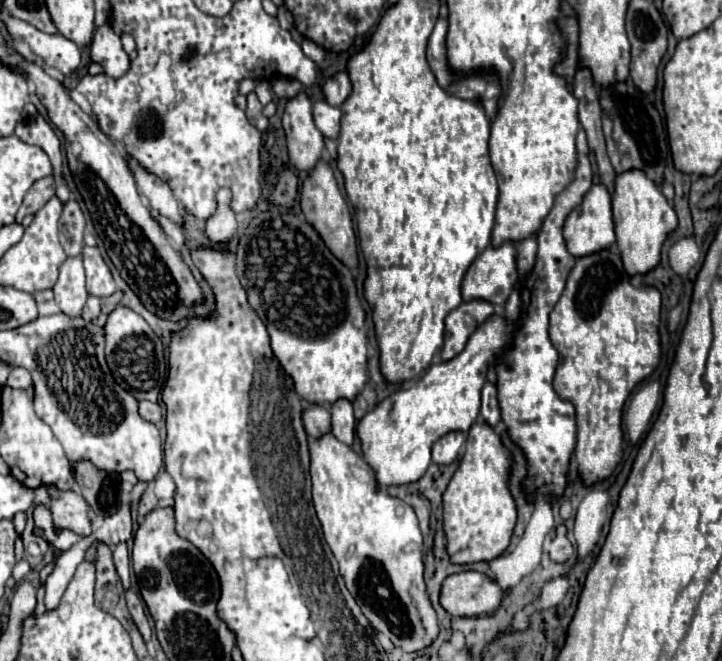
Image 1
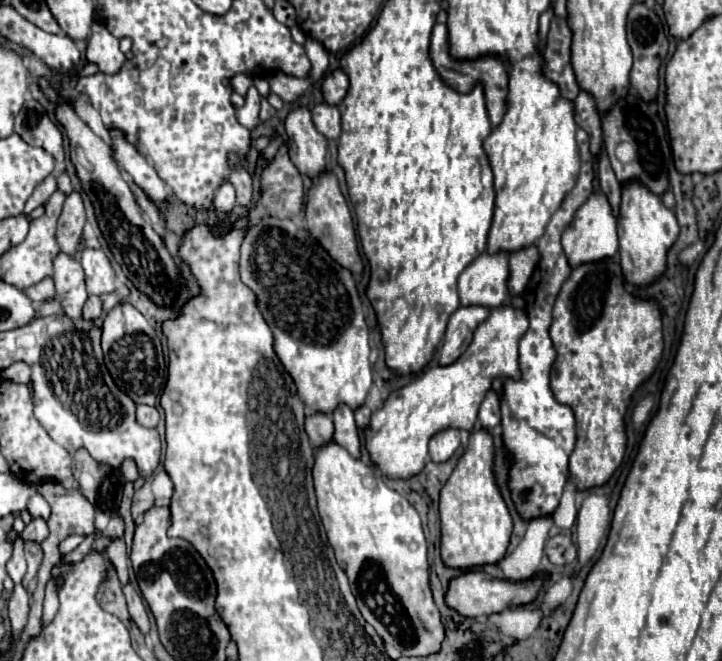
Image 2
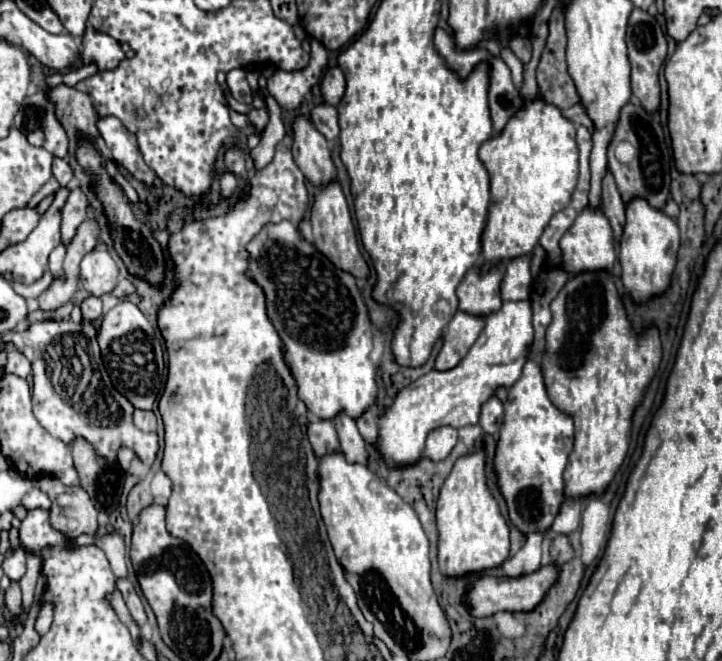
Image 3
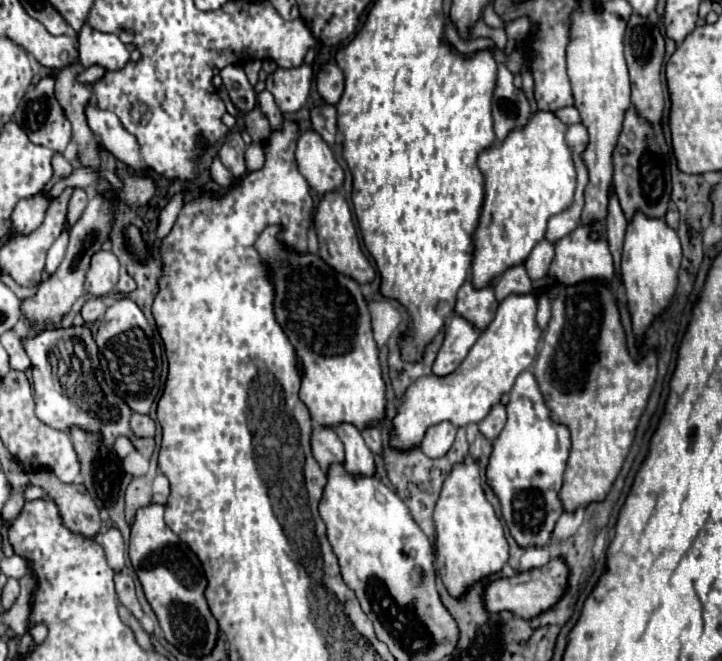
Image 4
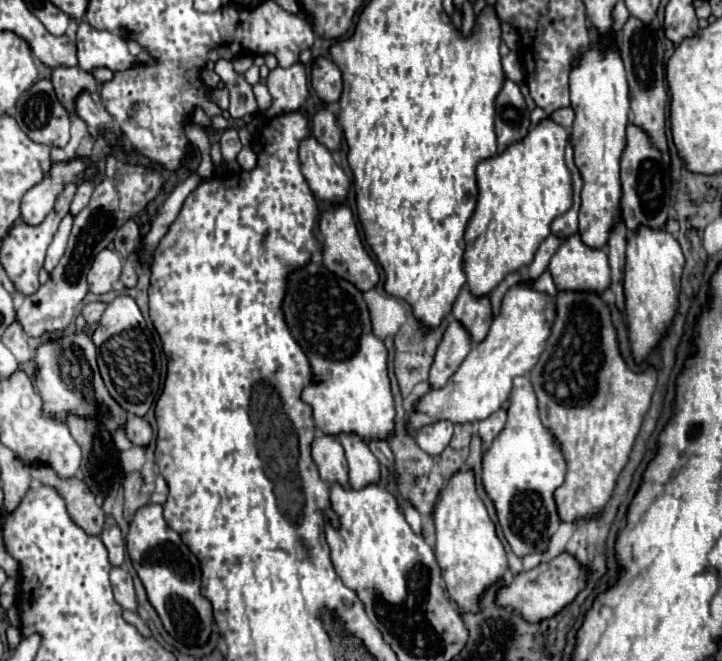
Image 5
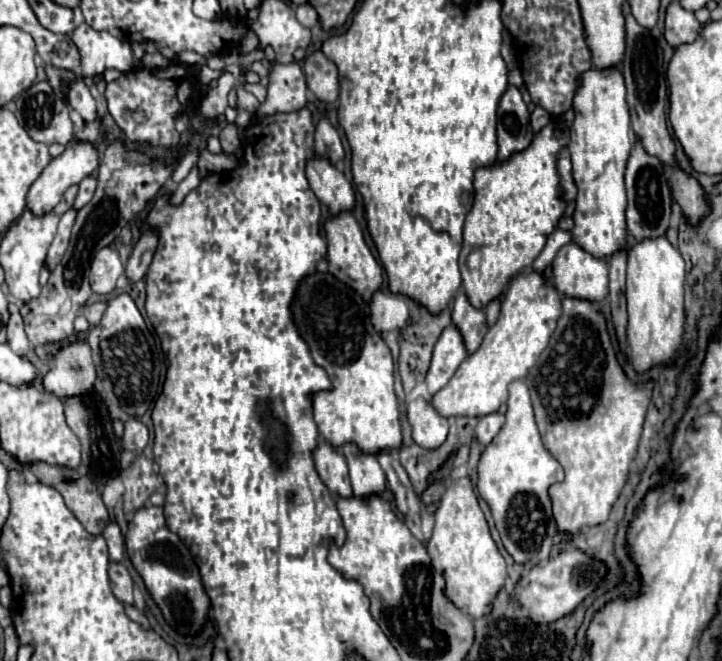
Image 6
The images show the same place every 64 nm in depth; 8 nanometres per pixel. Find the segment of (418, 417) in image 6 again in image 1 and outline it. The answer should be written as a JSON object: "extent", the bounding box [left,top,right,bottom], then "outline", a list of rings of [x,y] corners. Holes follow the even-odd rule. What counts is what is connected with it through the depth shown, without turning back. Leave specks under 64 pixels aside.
{"extent":[432,432,464,464],"outline":[[[448,432],[444,438],[436,440],[432,446],[432,460],[436,464],[450,464],[458,458],[458,452],[464,444],[464,434],[462,432]]]}

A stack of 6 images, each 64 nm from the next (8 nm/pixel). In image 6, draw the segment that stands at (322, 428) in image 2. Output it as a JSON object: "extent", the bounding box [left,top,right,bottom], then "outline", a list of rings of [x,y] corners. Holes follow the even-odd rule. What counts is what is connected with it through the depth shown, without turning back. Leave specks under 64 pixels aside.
{"extent":[314,442,352,498],"outline":[[[320,442],[318,448],[314,450],[314,462],[322,482],[334,496],[340,494],[340,498],[352,498],[348,466],[340,450],[330,446],[328,442]]]}

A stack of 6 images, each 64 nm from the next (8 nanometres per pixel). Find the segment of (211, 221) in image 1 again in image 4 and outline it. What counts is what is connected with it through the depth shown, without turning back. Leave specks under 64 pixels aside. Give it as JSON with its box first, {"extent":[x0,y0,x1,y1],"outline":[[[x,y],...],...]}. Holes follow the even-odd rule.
{"extent":[210,156,234,186],"outline":[[[214,156],[212,166],[210,166],[210,174],[212,174],[212,180],[220,186],[230,186],[234,182],[234,176],[224,168],[224,164],[220,162],[220,156]]]}

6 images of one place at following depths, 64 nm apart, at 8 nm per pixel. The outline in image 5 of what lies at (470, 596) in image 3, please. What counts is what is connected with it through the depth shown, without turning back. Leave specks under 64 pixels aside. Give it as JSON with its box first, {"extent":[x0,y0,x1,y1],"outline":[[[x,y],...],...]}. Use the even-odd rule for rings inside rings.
{"extent":[498,552,588,622],"outline":[[[562,552],[560,556],[538,564],[528,572],[520,572],[510,586],[498,590],[498,606],[512,606],[518,610],[528,622],[542,622],[544,618],[552,618],[564,606],[568,606],[584,588],[588,580],[588,568],[582,566],[572,554]]]}

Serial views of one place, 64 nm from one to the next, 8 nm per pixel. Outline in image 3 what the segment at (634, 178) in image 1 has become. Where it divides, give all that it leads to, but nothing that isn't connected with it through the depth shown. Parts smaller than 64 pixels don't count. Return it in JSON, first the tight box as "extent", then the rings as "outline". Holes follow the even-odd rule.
{"extent":[620,198,680,304],"outline":[[[636,198],[626,206],[626,226],[620,246],[620,264],[622,264],[622,282],[636,304],[644,304],[646,300],[660,296],[670,288],[678,248],[680,248],[680,232],[672,218],[668,218],[662,210],[652,208],[642,198]]]}

